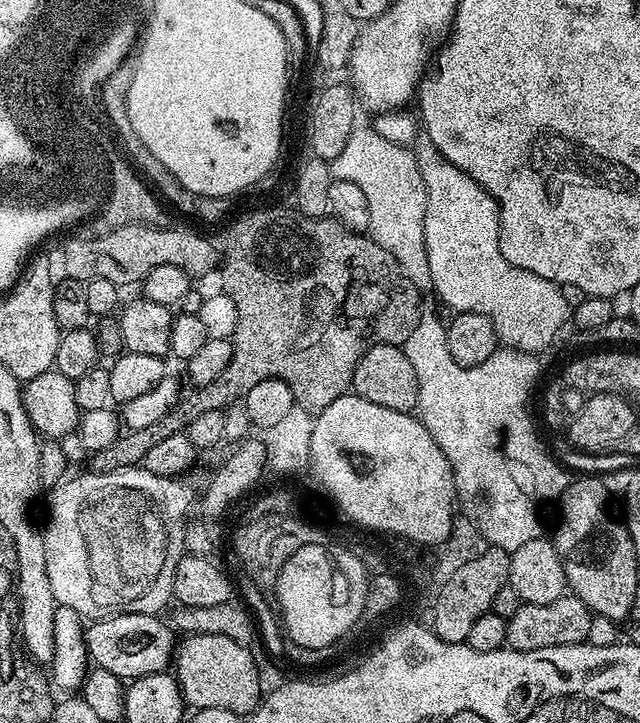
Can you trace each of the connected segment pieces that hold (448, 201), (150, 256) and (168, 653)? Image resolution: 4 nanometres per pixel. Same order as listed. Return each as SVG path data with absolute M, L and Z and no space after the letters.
M427 134L417 135L414 151L418 162L418 170L422 170L422 182L426 182L426 258L430 266L431 291L436 291L440 295L441 302L446 307L452 308L453 313L469 312L470 314L482 314L482 318L490 318L490 322L496 331L496 339L503 347L516 348L520 352L540 354L543 348L548 348L555 342L556 335L563 330L564 324L566 328L570 320L570 309L566 298L562 298L560 285L550 282L546 278L538 278L538 274L533 272L516 268L510 262L506 262L506 258L502 258L502 250L500 249L500 208L496 204L496 199L478 182L474 182L474 178L470 178L470 174L458 170L458 166L450 163L434 146L434 142L430 142Z
M128 224L105 231L93 240L72 240L64 248L64 273L69 280L87 282L94 278L106 278L117 286L139 285L154 270L154 266L178 266L184 272L204 272L217 263L218 252L204 236L188 228L149 227L147 224Z
M118 614L117 616L105 616L95 622L89 623L86 628L88 641L88 658L95 667L102 670L110 670L110 674L119 676L121 681L131 682L155 672L163 672L174 660L174 632L167 623L160 621L159 615L147 616L146 614Z

